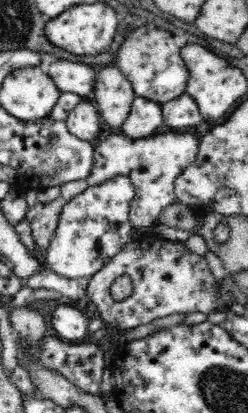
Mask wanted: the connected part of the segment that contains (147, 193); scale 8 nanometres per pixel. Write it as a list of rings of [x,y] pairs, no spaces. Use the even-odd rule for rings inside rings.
[[[163,129],[149,137],[133,138],[121,133],[108,135],[93,147],[93,167],[85,182],[93,186],[115,176],[129,177],[136,189],[135,203],[129,212],[131,225],[152,230],[159,213],[175,203],[173,183],[185,168],[195,163],[199,144],[200,139],[191,133],[167,133]]]

